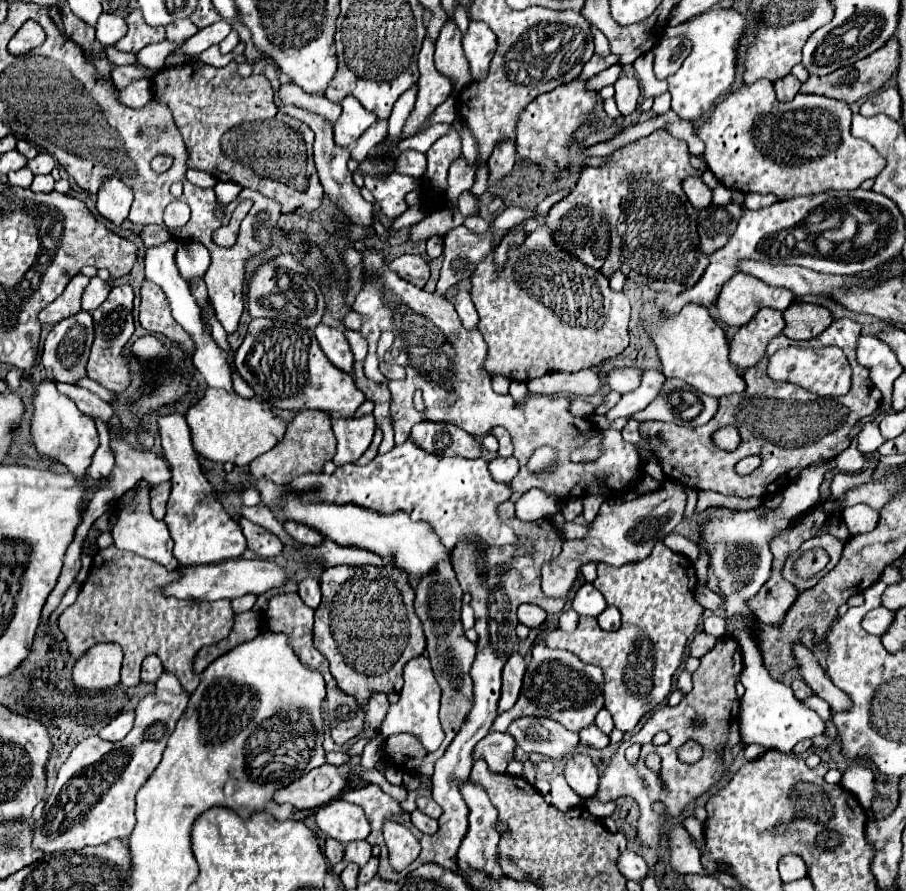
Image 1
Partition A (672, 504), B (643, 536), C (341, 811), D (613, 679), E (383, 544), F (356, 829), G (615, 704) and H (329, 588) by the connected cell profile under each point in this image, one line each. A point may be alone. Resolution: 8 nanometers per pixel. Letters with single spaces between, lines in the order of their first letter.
A B
C F
D G
E
H

